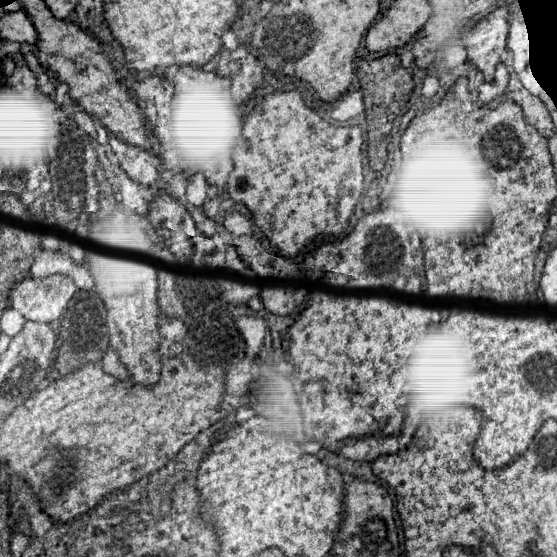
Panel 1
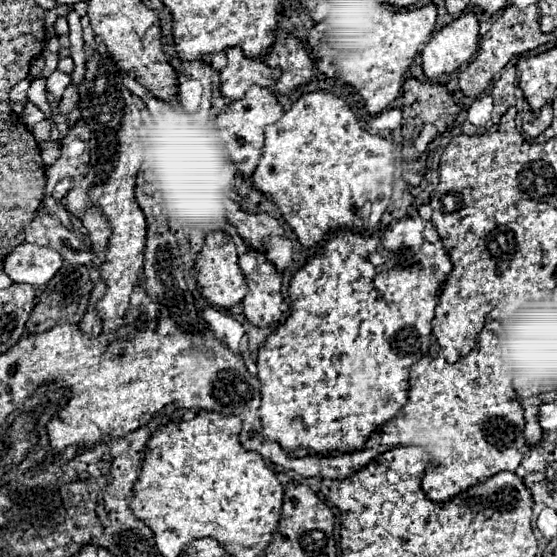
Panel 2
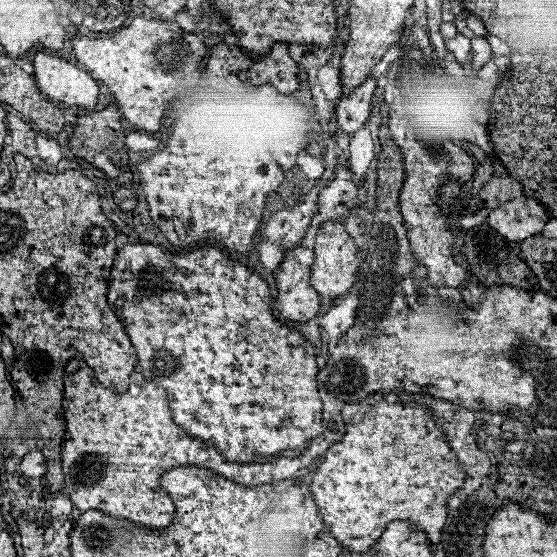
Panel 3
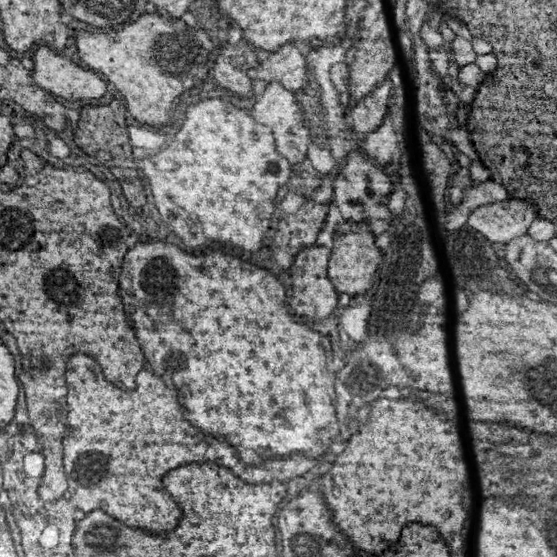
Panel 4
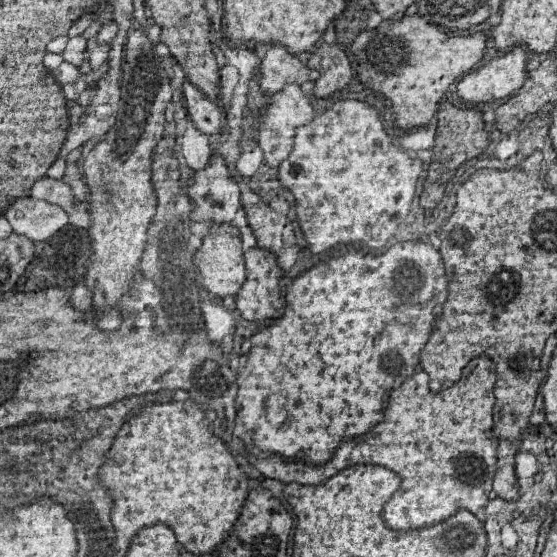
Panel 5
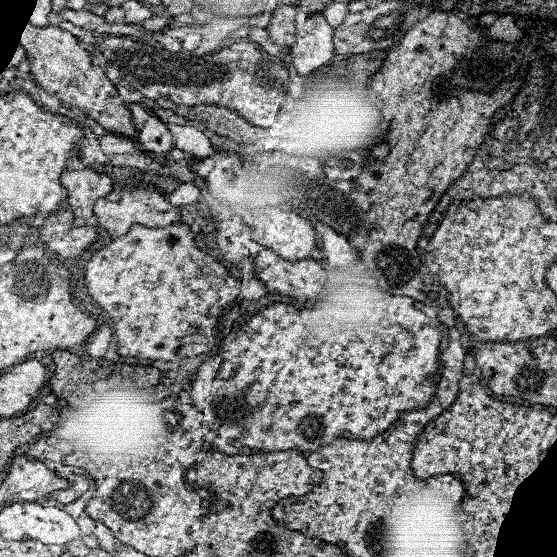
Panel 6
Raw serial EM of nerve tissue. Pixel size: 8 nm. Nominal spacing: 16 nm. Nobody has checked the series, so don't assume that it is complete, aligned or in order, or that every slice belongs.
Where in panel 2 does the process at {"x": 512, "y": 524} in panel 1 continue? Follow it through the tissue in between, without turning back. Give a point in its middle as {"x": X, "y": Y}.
{"x": 468, "y": 554}

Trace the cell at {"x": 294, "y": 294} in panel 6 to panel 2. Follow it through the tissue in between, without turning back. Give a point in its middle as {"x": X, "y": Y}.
{"x": 265, "y": 303}

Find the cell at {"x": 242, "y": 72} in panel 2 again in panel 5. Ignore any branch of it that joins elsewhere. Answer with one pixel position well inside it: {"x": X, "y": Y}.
{"x": 279, "y": 67}

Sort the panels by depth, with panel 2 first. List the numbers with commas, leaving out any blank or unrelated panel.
2, 3, 6, 5, 4, 1

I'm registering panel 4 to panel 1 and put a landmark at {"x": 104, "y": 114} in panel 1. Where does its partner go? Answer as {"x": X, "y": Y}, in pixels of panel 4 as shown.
{"x": 385, "y": 61}

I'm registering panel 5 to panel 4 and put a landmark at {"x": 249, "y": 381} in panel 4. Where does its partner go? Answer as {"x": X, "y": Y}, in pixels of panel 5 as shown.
{"x": 320, "y": 382}

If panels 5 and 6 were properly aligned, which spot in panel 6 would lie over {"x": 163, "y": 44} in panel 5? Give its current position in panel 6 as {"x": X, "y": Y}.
{"x": 106, "y": 71}

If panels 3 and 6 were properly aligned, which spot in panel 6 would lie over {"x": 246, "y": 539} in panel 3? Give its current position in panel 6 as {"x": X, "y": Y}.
{"x": 505, "y": 418}

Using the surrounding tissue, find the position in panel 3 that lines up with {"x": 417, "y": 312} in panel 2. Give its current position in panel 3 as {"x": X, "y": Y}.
{"x": 148, "y": 337}

